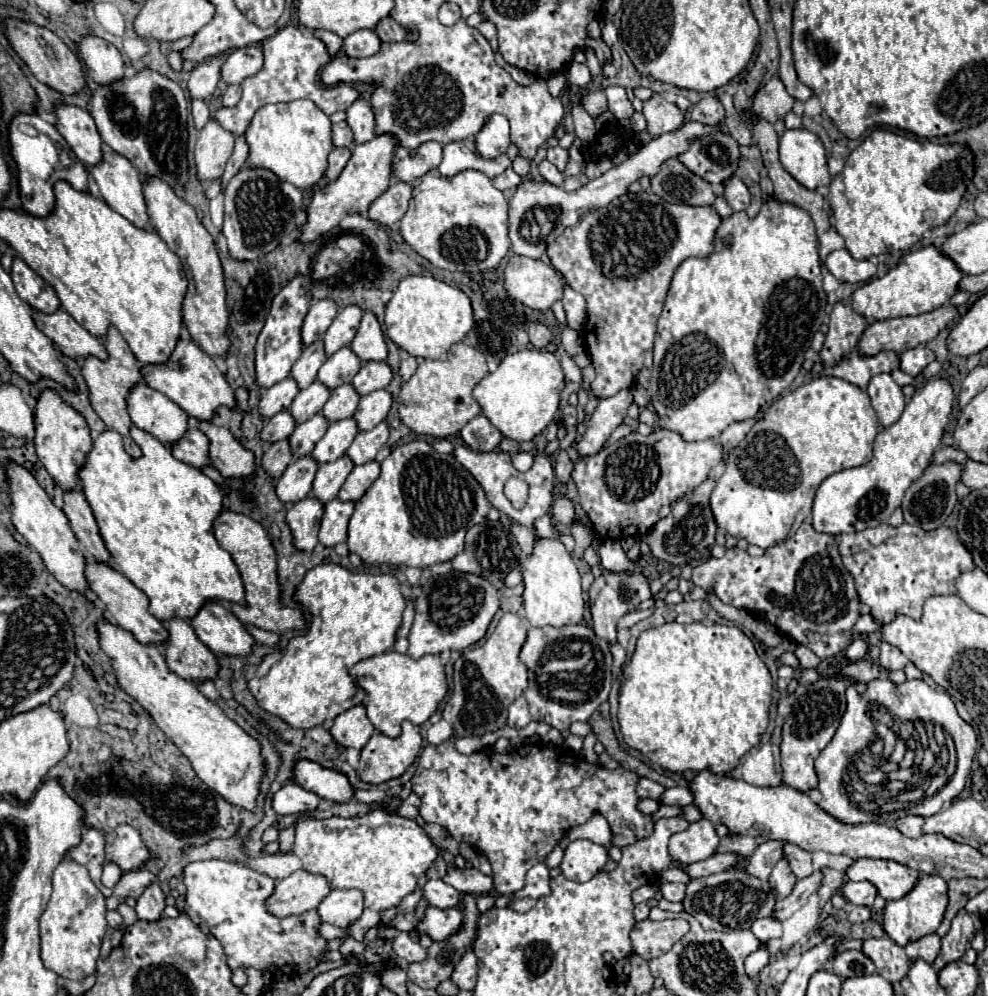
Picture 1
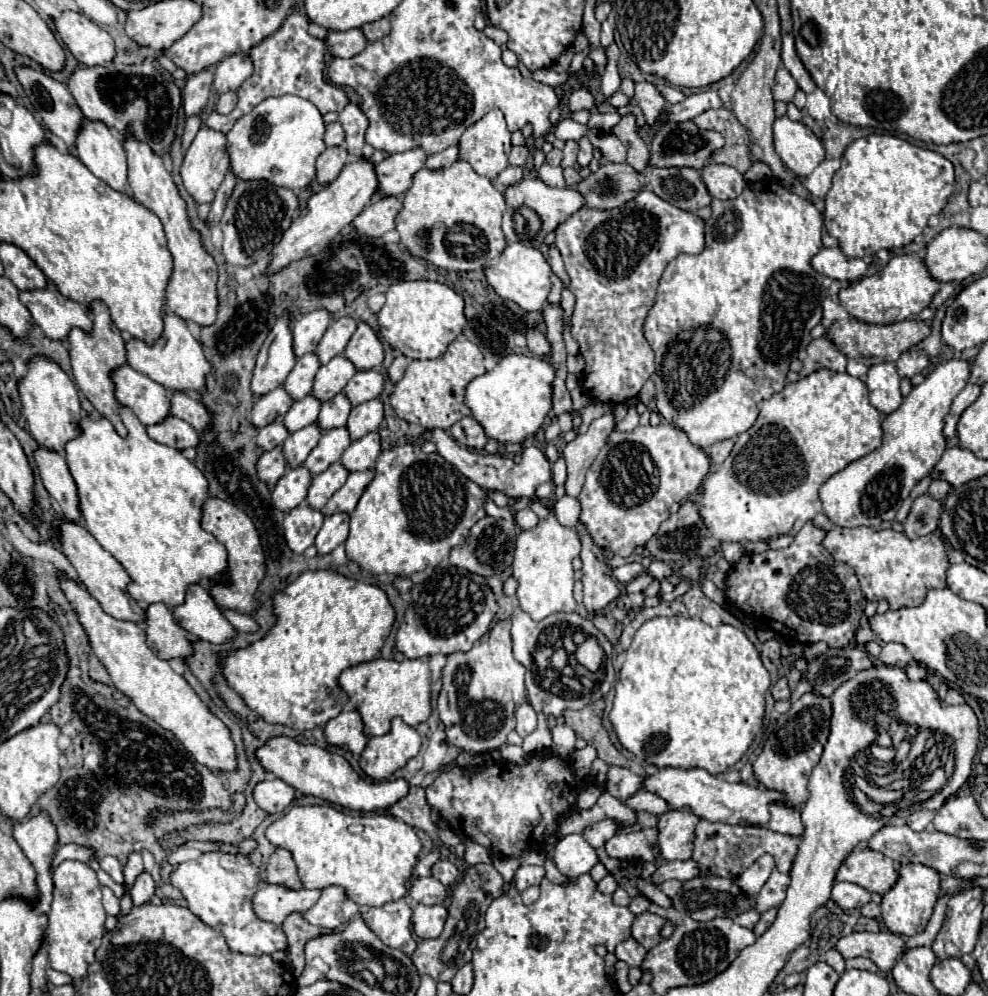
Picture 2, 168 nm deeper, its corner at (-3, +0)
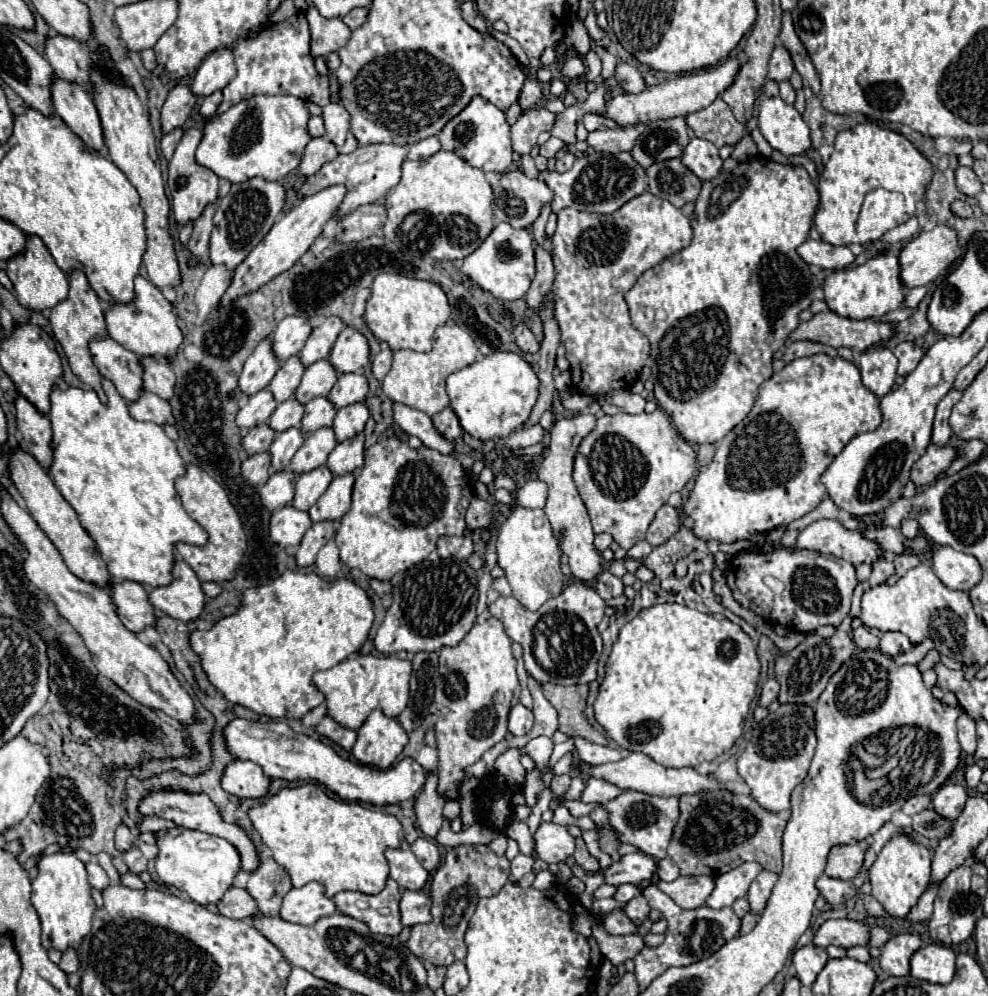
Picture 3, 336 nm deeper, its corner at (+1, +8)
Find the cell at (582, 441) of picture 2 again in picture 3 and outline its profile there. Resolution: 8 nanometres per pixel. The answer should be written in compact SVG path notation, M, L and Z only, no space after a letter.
M580 414L574 420L558 420L550 432L550 446L548 446L548 456L540 462L538 466L538 478L544 480L548 484L548 500L546 500L546 516L554 528L554 532L562 532L564 534L564 542L562 542L562 552L568 556L568 564L572 568L572 576L580 582L594 582L596 576L602 572L602 556L594 546L594 530L586 512L584 502L578 496L578 490L574 486L572 480L572 472L574 472L574 456L578 452L578 446L582 442L582 438L586 438L590 434L590 430L594 430L594 422L596 416L594 414Z

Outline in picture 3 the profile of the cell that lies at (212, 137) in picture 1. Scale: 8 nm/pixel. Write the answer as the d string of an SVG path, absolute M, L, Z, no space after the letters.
M188 128L168 164L168 188L172 194L172 210L180 226L186 224L188 220L196 220L202 214L204 206L218 198L218 176L212 170L198 166L194 158L194 150L198 148L200 140L202 140L202 128Z

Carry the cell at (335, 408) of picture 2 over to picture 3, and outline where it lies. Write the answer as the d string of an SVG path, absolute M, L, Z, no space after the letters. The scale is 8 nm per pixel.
M318 396L306 404L306 412L304 412L300 428L304 434L312 434L320 428L332 426L334 414L336 414L336 406L326 396Z

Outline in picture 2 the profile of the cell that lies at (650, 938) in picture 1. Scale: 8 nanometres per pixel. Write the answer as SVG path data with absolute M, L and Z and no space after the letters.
M642 912L634 918L634 924L631 927L631 936L634 936L646 950L650 950L652 946L656 946L662 936L660 936L660 928L664 926L664 918L652 914L652 912Z

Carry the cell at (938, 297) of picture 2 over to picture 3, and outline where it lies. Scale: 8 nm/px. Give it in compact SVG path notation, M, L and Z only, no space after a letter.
M918 286L918 288L908 290L906 300L904 300L904 306L918 306L920 300L922 300L926 294L928 294L928 288L926 288L926 286Z

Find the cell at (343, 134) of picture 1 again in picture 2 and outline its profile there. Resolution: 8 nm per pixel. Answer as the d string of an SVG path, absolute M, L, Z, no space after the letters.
M338 122L326 124L324 142L326 142L326 146L340 146L342 144L342 126L338 126Z

